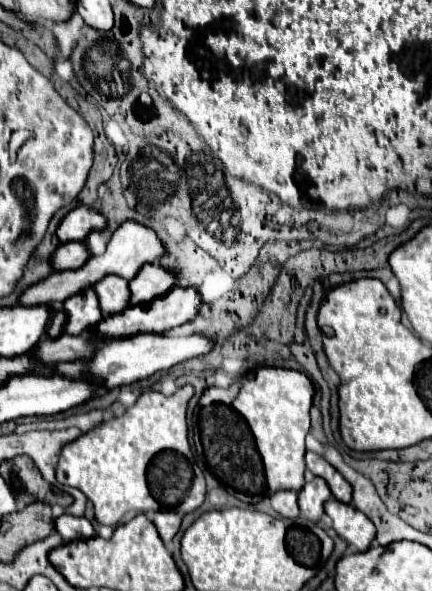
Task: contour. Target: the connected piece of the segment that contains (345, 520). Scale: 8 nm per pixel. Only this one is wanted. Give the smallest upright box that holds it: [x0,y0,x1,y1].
[324,499,376,551]

